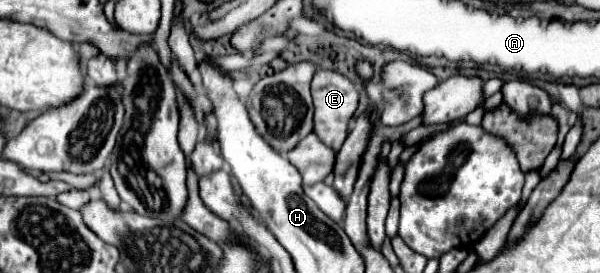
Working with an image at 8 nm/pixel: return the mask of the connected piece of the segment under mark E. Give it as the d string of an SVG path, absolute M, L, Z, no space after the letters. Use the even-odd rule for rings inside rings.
M318 70L312 78L312 100L314 100L314 132L320 136L320 140L334 150L340 150L342 142L346 140L350 118L358 106L358 88L340 72L334 70Z

